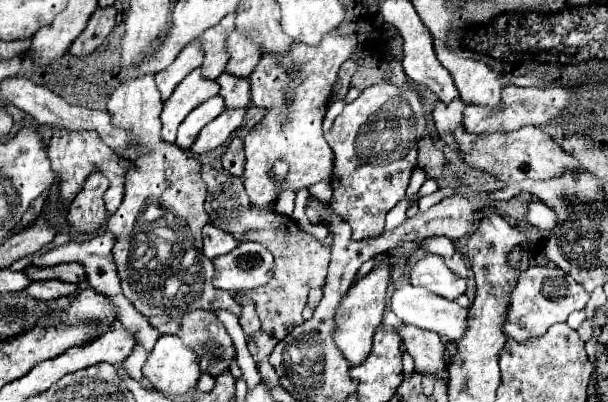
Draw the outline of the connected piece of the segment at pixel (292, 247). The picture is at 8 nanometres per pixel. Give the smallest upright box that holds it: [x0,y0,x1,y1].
[201,166,331,340]

